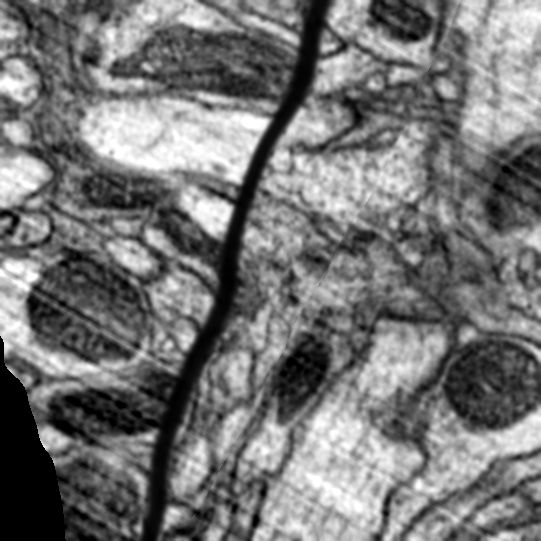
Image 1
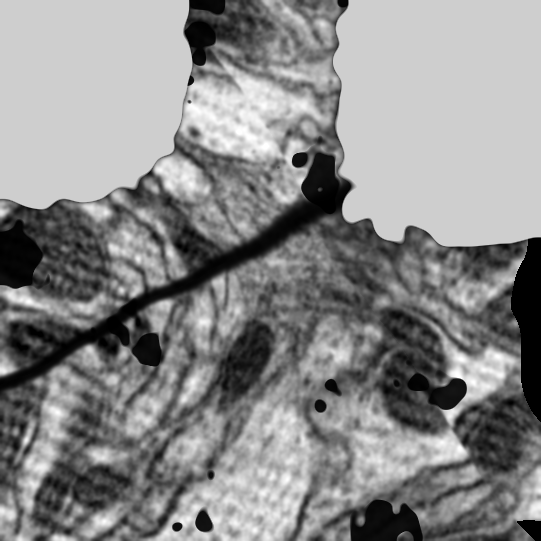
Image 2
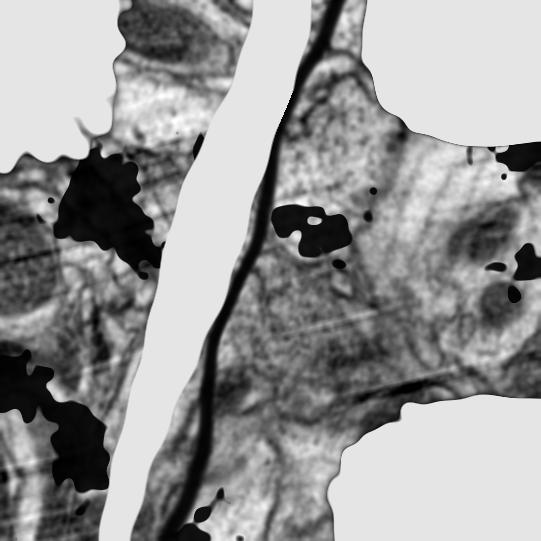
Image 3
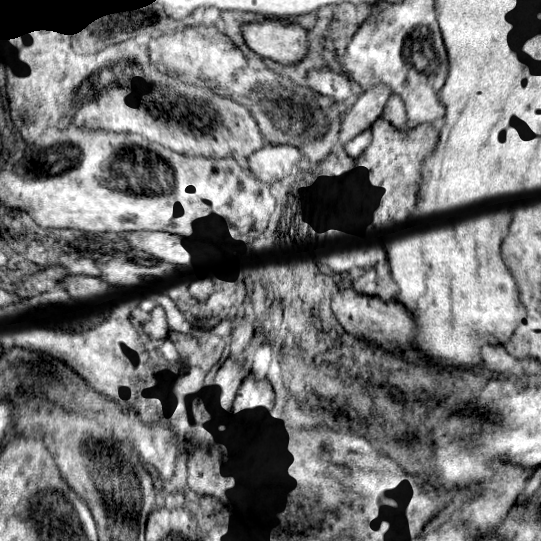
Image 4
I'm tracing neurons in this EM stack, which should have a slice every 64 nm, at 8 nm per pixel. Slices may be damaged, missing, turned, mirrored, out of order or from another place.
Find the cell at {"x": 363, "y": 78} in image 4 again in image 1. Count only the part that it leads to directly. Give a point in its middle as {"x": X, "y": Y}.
{"x": 387, "y": 4}

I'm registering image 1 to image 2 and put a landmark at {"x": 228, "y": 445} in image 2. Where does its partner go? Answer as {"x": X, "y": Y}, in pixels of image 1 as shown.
{"x": 295, "y": 452}

